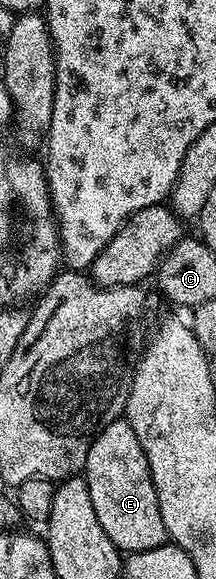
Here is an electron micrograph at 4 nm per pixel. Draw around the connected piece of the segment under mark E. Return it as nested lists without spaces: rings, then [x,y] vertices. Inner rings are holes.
[[[110,422],[96,436],[81,474],[89,484],[89,496],[93,499],[97,520],[101,528],[105,528],[105,536],[113,540],[118,550],[136,554],[168,541],[165,520],[161,520],[161,508],[149,472],[149,460],[145,460],[141,440],[137,440],[137,432],[133,432],[128,422]]]

